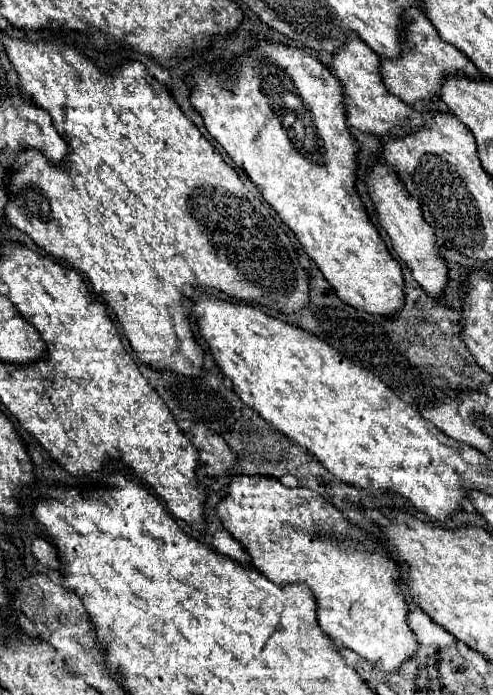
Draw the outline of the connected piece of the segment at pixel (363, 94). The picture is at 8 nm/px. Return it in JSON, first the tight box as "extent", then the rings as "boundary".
{"extent":[331,37,425,137],"boundary":[[[349,37],[347,45],[333,55],[331,69],[337,75],[337,79],[343,83],[349,125],[377,137],[389,137],[393,133],[393,127],[399,127],[397,135],[407,135],[417,131],[421,125],[425,125],[423,113],[415,111],[411,105],[405,105],[401,99],[397,99],[387,91],[383,77],[379,73],[379,63],[381,59],[361,39],[355,37]]]}

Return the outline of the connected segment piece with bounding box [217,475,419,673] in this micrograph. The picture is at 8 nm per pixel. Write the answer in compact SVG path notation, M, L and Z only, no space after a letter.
M235 477L229 485L229 495L217 505L225 529L245 547L253 567L277 585L305 583L317 597L317 617L321 629L339 645L359 653L369 663L387 673L397 673L401 665L417 651L417 639L407 623L409 603L399 589L399 565L389 553L389 543L383 535L371 535L353 525L317 491L297 487L289 489L271 477Z

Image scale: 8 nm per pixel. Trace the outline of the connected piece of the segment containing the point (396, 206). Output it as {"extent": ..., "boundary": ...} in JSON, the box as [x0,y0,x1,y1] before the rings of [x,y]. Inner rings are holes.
{"extent":[367,165,449,301],"boundary":[[[375,165],[371,169],[369,179],[367,179],[367,187],[369,187],[371,199],[375,203],[379,223],[389,233],[393,249],[405,261],[405,265],[411,269],[413,279],[423,287],[423,291],[429,297],[433,297],[435,301],[439,301],[447,289],[449,267],[447,267],[447,261],[439,255],[439,249],[435,243],[435,233],[427,225],[427,221],[423,219],[419,203],[413,197],[409,197],[407,189],[401,185],[399,177],[393,173],[391,167],[385,167],[385,165]]]}

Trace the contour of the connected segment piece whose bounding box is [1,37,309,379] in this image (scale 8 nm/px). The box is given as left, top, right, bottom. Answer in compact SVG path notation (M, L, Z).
M3 37L1 43L7 47L9 61L13 63L15 71L19 73L21 93L29 95L41 109L45 109L51 115L53 127L69 145L65 165L49 165L49 161L43 157L43 153L37 153L37 151L21 151L21 155L17 155L13 169L7 173L7 191L9 191L11 201L5 207L5 219L13 227L17 227L19 231L27 233L37 247L45 249L53 257L59 257L59 259L71 263L75 269L79 269L89 279L96 298L100 297L117 313L117 319L121 321L121 327L123 327L123 335L129 339L133 351L137 353L137 357L143 363L151 365L153 369L177 373L177 375L191 377L191 379L203 377L205 351L193 337L191 321L189 321L189 317L185 313L185 305L183 305L183 299L185 299L183 285L191 285L195 289L197 287L199 289L217 289L217 291L227 293L229 297L243 301L243 303L265 305L265 307L281 311L281 313L301 313L301 309L307 307L307 303L309 303L309 275L303 269L303 265L299 263L299 255L297 255L291 239L281 229L281 221L275 215L269 215L271 213L269 207L263 205L263 201L255 199L245 189L237 171L223 161L221 153L213 147L213 143L207 141L201 135L201 131L193 125L193 121L183 115L183 111L179 109L175 99L169 95L167 87L163 87L155 77L151 77L143 63L131 61L131 63L125 63L123 67L115 69L115 75L105 75L93 65L91 59L83 57L81 51L77 51L75 47L65 45L65 43L51 43L51 41L29 43L29 41L11 39L11 37Z

